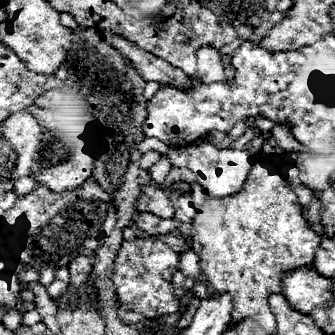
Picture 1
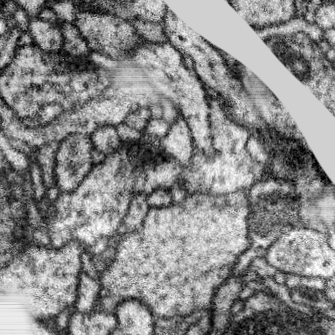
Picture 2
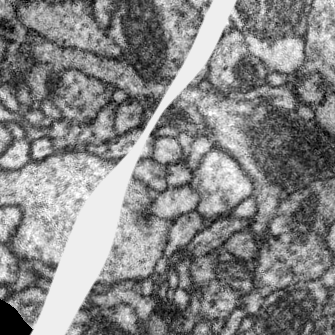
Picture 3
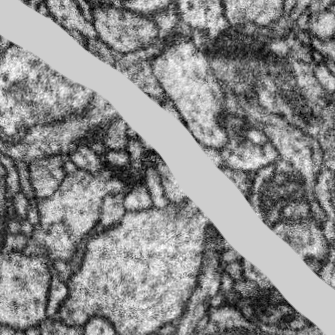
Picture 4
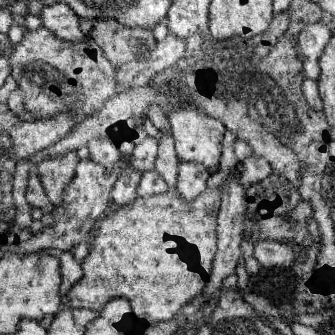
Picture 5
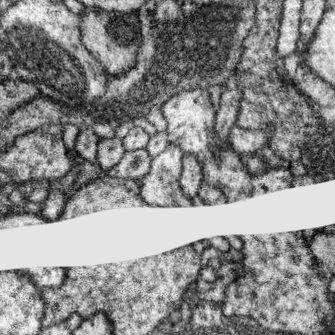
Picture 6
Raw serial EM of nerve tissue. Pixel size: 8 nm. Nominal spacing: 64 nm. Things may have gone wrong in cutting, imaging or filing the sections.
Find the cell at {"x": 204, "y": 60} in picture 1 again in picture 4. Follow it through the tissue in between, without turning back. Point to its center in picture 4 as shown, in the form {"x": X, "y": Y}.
{"x": 244, "y": 157}

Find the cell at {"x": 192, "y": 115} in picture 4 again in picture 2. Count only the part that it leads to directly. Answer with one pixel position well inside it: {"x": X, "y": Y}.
{"x": 178, "y": 83}

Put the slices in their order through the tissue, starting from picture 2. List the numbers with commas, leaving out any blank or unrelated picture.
2, 4, 5, 3, 6, 1

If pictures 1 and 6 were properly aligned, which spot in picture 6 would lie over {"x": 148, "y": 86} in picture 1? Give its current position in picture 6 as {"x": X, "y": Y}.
{"x": 214, "y": 85}

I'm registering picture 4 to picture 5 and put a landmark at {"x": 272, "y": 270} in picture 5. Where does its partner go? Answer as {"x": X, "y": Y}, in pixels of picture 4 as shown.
{"x": 259, "y": 284}

